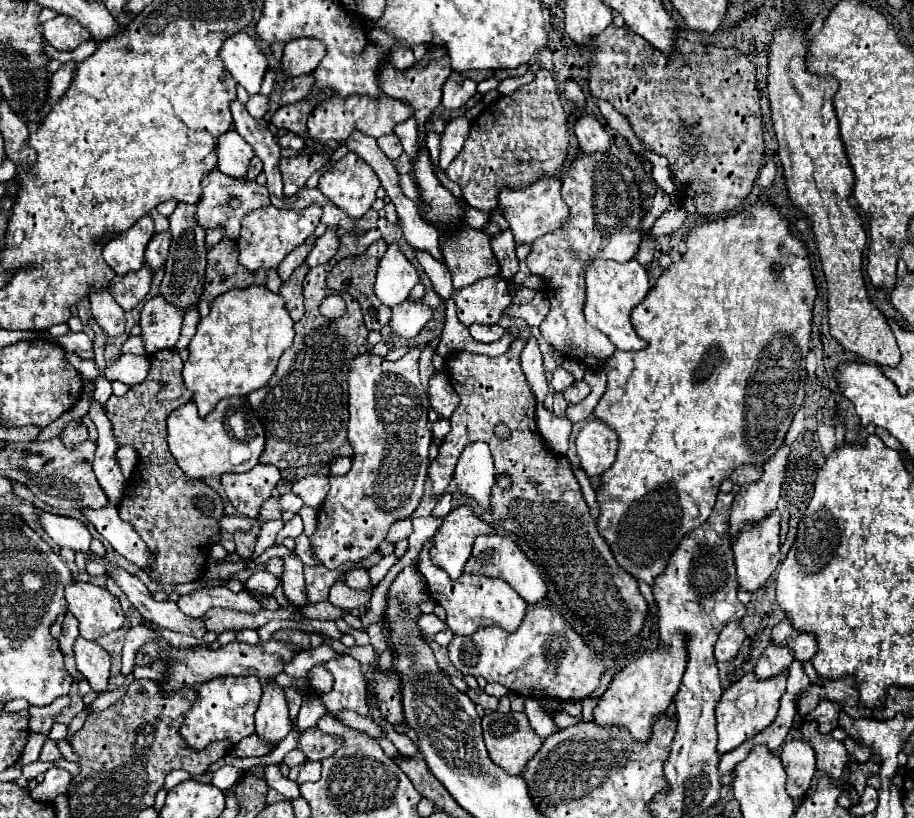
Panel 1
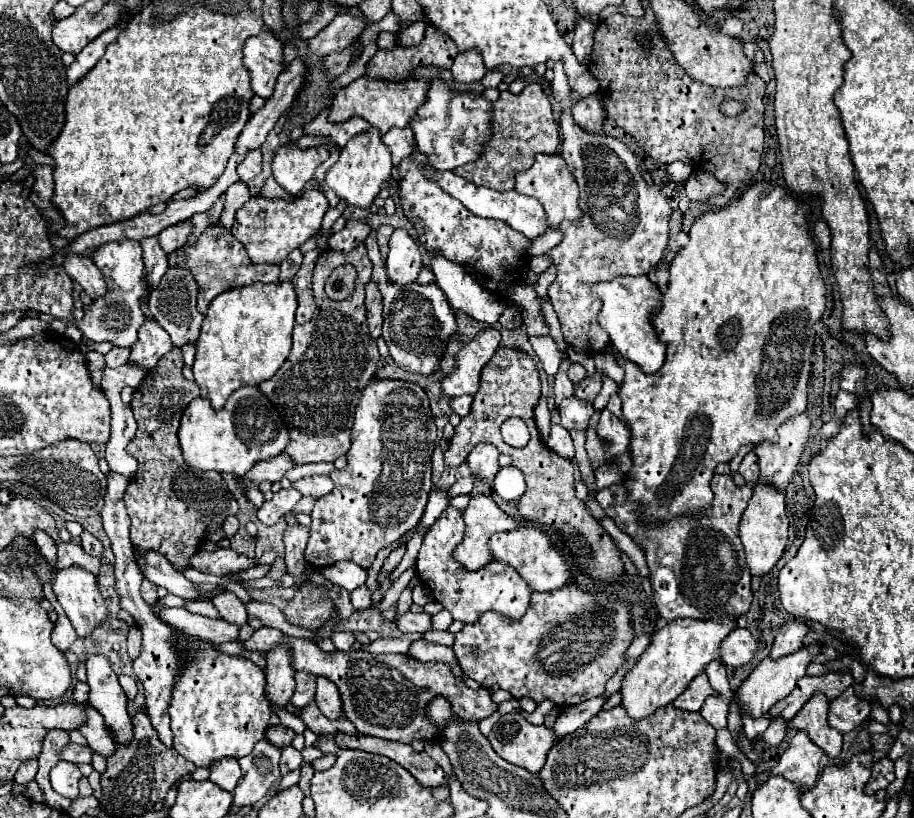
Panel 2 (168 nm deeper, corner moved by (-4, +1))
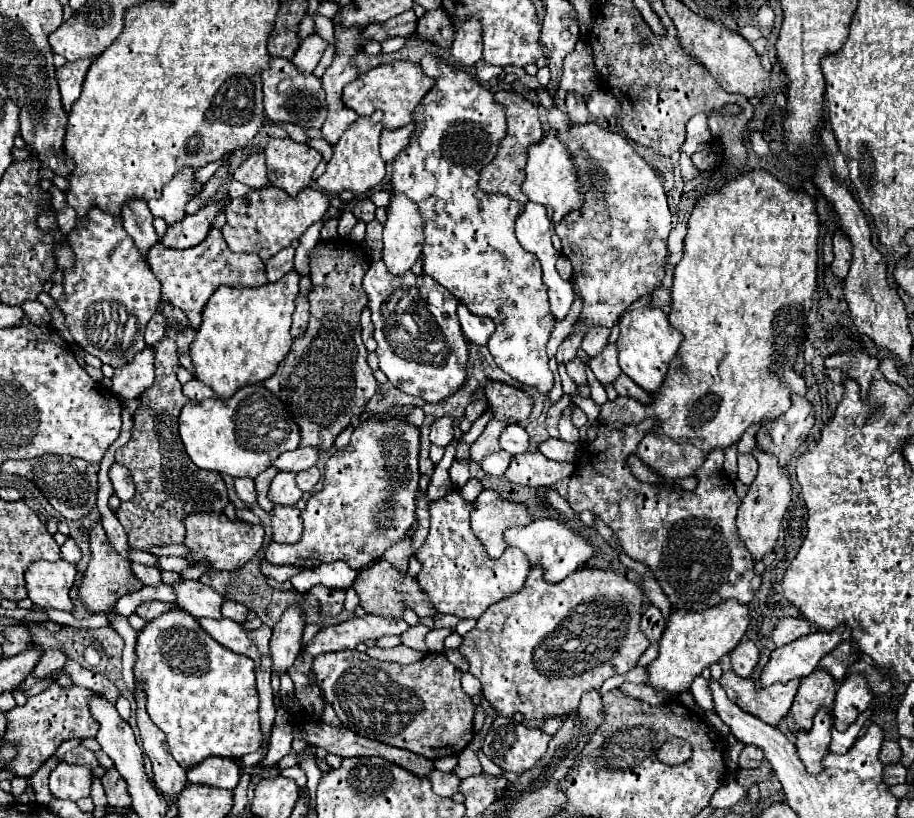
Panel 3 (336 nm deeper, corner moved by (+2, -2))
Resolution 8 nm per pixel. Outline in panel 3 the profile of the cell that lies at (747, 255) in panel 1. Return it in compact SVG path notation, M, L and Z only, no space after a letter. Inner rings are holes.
M747 171L741 173L737 177L731 177L723 187L719 187L717 191L709 191L703 197L699 197L697 205L693 207L693 213L689 217L687 223L687 235L685 235L685 247L683 247L683 259L679 261L679 265L675 267L673 273L673 305L669 311L669 323L683 335L683 343L679 349L677 359L671 363L669 367L669 377L663 381L661 389L657 393L653 393L653 401L651 405L641 405L639 401L631 399L631 397L617 397L615 401L607 401L601 407L599 413L599 421L601 423L641 423L645 417L655 417L657 421L661 421L661 427L653 433L647 433L645 439L639 443L637 449L637 457L641 457L641 461L645 465L649 465L653 471L657 471L661 477L667 479L681 479L681 477L689 477L695 473L695 469L705 461L705 455L711 449L725 449L733 443L737 443L743 435L743 431L753 425L753 423L763 423L763 427L769 425L769 421L773 421L775 417L779 417L781 413L785 413L789 409L791 403L791 395L805 395L805 381L801 375L797 375L793 371L793 363L797 357L799 347L805 341L805 329L807 329L807 313L813 305L813 291L815 291L815 273L817 273L817 243L819 243L819 217L815 211L815 199L811 195L807 195L801 189L791 189L785 183L781 183L777 177L773 177L767 171Z

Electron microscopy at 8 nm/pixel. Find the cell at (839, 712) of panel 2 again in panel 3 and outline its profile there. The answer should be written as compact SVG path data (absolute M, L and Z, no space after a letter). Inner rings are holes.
M851 673L837 689L833 715L835 729L845 731L873 701L873 691L863 673Z

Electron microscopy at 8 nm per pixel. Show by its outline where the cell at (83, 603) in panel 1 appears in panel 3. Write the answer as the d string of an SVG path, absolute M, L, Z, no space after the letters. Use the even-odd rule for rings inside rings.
M35 561L25 571L27 597L45 609L73 609L69 589L73 587L77 569L67 561Z

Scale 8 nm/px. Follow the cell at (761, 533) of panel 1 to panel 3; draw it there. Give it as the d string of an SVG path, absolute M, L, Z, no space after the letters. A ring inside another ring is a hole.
M755 447L751 455L759 463L759 473L755 481L749 485L747 495L743 497L743 503L737 513L737 527L739 527L739 537L743 539L745 547L751 551L753 559L759 561L765 557L765 553L775 549L781 519L791 503L791 481L787 477L787 471L777 463L775 455L769 455L767 451L761 451L759 447Z

